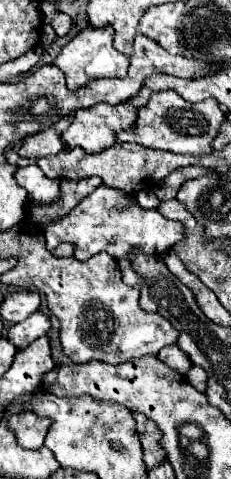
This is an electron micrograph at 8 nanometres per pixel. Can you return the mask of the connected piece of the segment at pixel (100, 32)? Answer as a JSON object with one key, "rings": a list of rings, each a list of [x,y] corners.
{"rings":[[[86,27],[82,31],[78,31],[72,37],[72,41],[62,47],[54,65],[64,71],[68,89],[78,89],[98,77],[126,77],[126,71],[128,71],[126,55],[118,53],[112,45],[112,27],[102,27],[102,29]]]}

